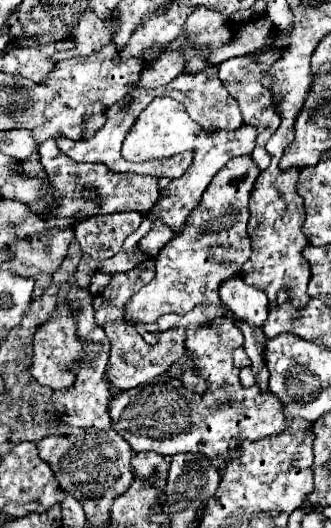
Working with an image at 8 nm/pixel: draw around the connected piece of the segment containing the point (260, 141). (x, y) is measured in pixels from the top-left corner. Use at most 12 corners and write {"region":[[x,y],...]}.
{"region":[[250,55],[218,65],[244,123],[258,131],[252,159],[270,165],[264,145],[280,125],[272,93],[260,83],[274,59]]}

